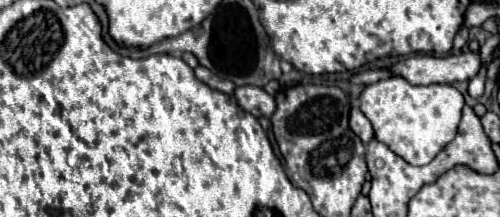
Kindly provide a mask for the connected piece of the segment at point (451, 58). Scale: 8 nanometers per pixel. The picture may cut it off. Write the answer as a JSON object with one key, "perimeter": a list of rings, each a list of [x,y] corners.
{"perimeter":[[[473,51],[459,55],[417,55],[395,63],[391,69],[413,85],[455,83],[473,79],[481,69],[481,57]]]}

